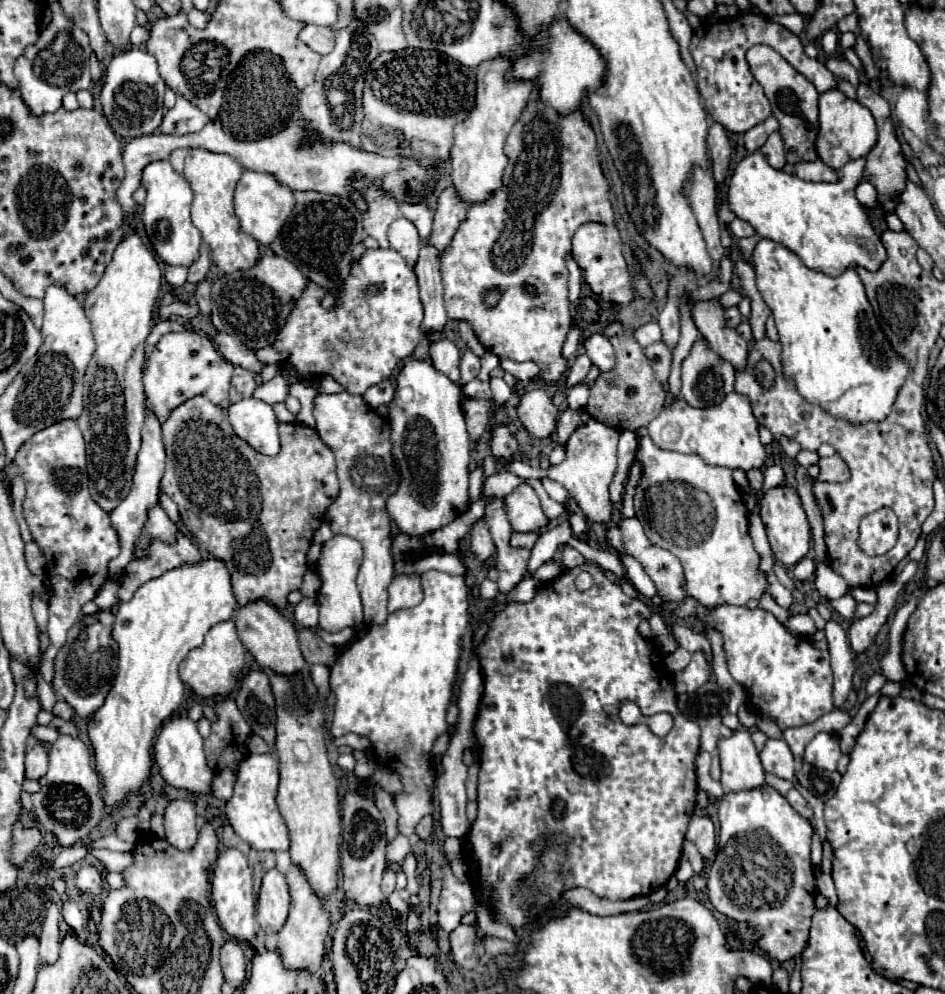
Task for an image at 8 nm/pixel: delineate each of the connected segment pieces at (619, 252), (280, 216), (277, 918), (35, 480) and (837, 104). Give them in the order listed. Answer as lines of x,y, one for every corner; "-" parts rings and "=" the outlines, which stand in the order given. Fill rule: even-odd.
603,223
581,225
573,237
573,259
583,269
585,281
591,285
593,293
601,295
605,301
615,303
629,303
633,299
633,283
627,271
621,237
615,225
=
249,169
243,171
235,189
235,215
239,217
241,229
251,237
255,237
261,245
271,243
279,235
279,229
283,227
285,219
291,215
293,205
295,205
293,191
281,187
273,175
257,173
=
269,869
263,877
263,885
257,899
257,921
261,929
271,935
277,933
289,913
289,889
285,875
279,869
=
63,419
43,431
37,431
33,439
25,441
15,461
23,471
27,483
27,497
23,501
29,529
45,553
47,579
53,587
49,601
49,649
43,655
41,675
47,683
55,675
55,655
67,639
67,631
81,615
81,605
91,601
97,589
107,581
107,563
119,555
119,539
109,523
109,515
91,499
89,479
85,471
87,455
83,435
75,419
=
833,87
819,95
819,123
821,131
817,137
817,153
821,161
833,169
841,169
847,161
867,155
877,141
877,129
871,111
867,107
861,107
861,103
855,99
845,97
839,87

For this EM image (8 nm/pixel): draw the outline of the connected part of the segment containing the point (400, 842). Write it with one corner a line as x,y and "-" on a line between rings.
397,835
389,845
387,845
387,863
395,865
397,867
397,873
401,873
401,865
403,865
403,859
407,857
407,853
411,851
411,845
409,845
409,839
405,835

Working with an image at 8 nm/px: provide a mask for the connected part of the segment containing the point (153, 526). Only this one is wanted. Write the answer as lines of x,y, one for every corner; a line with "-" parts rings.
155,505
151,511
149,511
149,521
143,529
143,535
139,539
139,543
135,545
135,555
141,557
143,555
143,549
147,547
147,543
157,537
161,541
173,541
175,539
175,533
177,533
177,525
167,517
167,513

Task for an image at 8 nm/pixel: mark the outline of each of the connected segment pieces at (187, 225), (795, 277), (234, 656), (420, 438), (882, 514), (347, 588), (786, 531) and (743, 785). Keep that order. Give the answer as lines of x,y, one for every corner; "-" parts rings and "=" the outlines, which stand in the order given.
167,159
153,161
143,169
141,185
147,189
147,199
143,205
143,223
147,237
155,249
155,253
163,259
167,265
185,265
189,267
197,255
201,245
201,233
197,227
193,227
189,217
189,207
193,201
193,191
189,187
189,181
179,175
=
765,237
755,245
751,261
757,273
757,289
761,291
763,301
769,305
777,323
779,341
783,345
785,375
793,377
797,391
809,403
821,405
827,413
839,419
853,423
885,419
891,411
899,387
905,381
907,363
891,349
883,337
857,271
853,267
847,267
837,277
813,271
805,267
805,263
801,263
793,251
=
221,621
217,625
213,625
209,629
209,633
205,635
205,643
197,649
193,649
185,661
179,665
179,675
183,679
185,685
189,685
193,689
195,695
199,697
227,697
231,695
231,691
235,689
241,671
245,665
245,647
237,637
235,631
235,623
229,621
=
431,359
407,361
395,377
395,399
387,407
393,455
403,475
397,493
387,499
391,519
407,535
439,529
455,519
453,511
467,507
471,441
461,411
461,387
441,375
=
881,507
859,525
859,547
867,555
883,555
897,541
897,515
891,507
=
333,535
327,543
321,547
321,557
317,561
317,573
323,581
321,591
317,595
319,603
319,627
325,631
341,631
349,625
361,625
363,623
363,605
357,591
357,569
363,561
363,547
357,539
351,539
347,535
=
777,485
761,495
759,507
761,507
759,515
761,515
761,521
767,529
767,537
769,537
775,559
787,567
801,561
809,551
811,527
809,527
805,509
801,507
801,497
797,495
797,491
791,485
=
745,727
737,729
731,737
721,739
717,745
723,775
723,791
749,791
765,785
765,769
759,761
751,733

